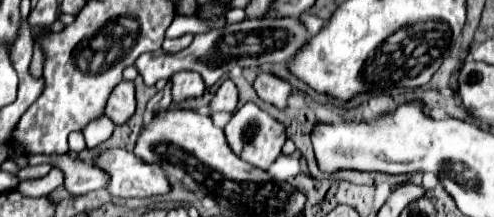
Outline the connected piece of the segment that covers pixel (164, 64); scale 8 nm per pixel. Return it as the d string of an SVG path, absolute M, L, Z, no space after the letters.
M299 17L245 19L241 23L225 25L223 29L213 29L203 35L195 35L193 43L179 53L171 55L171 53L165 53L163 49L153 51L153 53L145 53L145 55L137 57L135 67L137 67L139 75L143 77L145 85L155 85L159 79L169 79L173 73L187 69L187 71L201 73L207 87L211 87L233 67L255 69L261 65L269 67L273 63L289 61L303 49L303 45L307 41L309 41L309 33Z

